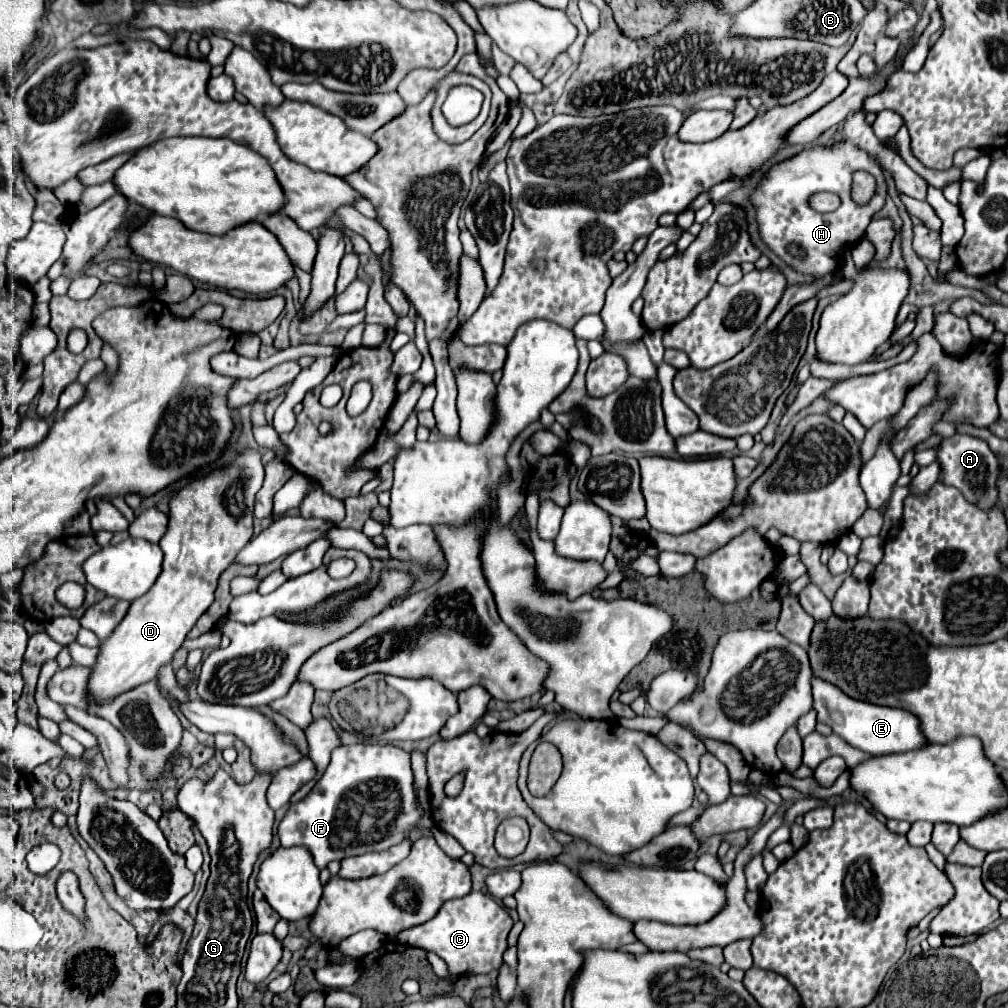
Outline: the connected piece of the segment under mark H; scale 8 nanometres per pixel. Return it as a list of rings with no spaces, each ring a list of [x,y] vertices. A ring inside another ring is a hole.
[[[840,140],[832,146],[820,146],[806,148],[798,152],[796,156],[772,164],[762,178],[758,180],[758,186],[750,194],[750,202],[756,210],[756,222],[762,242],[790,268],[794,268],[800,274],[810,274],[812,278],[826,276],[830,272],[838,272],[842,268],[840,252],[854,246],[856,240],[860,240],[866,232],[866,226],[870,224],[872,216],[884,206],[886,200],[886,178],[882,174],[882,168],[872,162],[868,152],[862,148],[856,148],[850,140]],[[854,170],[866,170],[876,178],[878,190],[870,204],[856,206],[850,198],[852,188],[852,172]],[[816,192],[834,192],[840,196],[842,206],[834,212],[820,214],[808,206],[808,200]],[[790,242],[800,244],[806,250],[804,260],[796,260],[786,252],[786,246]]]

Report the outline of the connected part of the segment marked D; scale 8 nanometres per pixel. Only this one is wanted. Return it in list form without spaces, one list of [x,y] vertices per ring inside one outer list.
[[[246,446],[228,464],[224,464],[222,468],[210,470],[205,476],[193,478],[182,490],[176,492],[176,496],[172,496],[170,512],[168,512],[168,530],[158,542],[164,552],[162,572],[156,584],[144,596],[132,602],[120,626],[100,646],[100,656],[92,668],[94,672],[88,682],[88,692],[94,700],[114,698],[130,688],[156,680],[158,668],[172,662],[172,656],[184,642],[186,634],[192,630],[196,620],[214,602],[214,592],[216,592],[220,574],[232,564],[240,548],[244,548],[250,542],[254,500],[256,500],[256,492],[262,488],[262,482],[264,482],[264,464],[262,464],[260,450]]]

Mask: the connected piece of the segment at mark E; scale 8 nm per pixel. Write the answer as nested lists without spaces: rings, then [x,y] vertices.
[[[814,678],[812,680],[812,708],[818,714],[818,722],[832,728],[834,734],[838,734],[844,742],[848,742],[854,748],[860,748],[862,752],[868,752],[872,756],[880,754],[894,754],[894,752],[908,752],[916,750],[926,744],[926,738],[920,730],[920,722],[910,712],[904,712],[900,708],[888,708],[888,706],[876,706],[862,700],[852,700],[844,696],[836,686]]]

